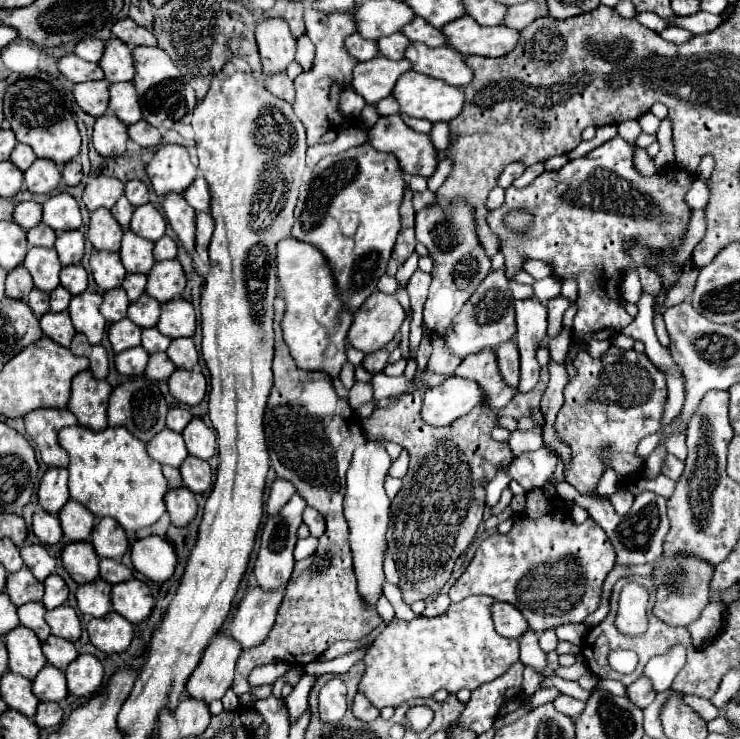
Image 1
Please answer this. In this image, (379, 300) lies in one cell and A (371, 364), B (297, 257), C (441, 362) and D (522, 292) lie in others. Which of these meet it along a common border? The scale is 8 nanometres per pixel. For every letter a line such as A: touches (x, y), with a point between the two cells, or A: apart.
A: touches (381, 348)
B: touches (349, 327)
C: apart
D: apart

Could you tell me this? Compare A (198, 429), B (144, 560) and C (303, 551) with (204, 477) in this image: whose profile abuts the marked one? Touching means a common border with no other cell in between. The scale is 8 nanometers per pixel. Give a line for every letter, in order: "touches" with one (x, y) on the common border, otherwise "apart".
A: touches (199, 458)
B: apart
C: apart

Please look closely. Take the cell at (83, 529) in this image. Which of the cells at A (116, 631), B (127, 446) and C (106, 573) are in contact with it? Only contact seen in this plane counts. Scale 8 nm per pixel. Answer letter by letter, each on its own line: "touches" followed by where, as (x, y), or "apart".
A: apart
B: touches (85, 507)
C: apart

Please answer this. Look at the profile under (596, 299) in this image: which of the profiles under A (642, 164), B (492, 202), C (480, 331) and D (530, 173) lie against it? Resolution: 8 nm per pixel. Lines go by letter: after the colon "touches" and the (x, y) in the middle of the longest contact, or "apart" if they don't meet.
A: touches (636, 170)
B: touches (502, 204)
C: touches (505, 273)
D: touches (529, 183)

